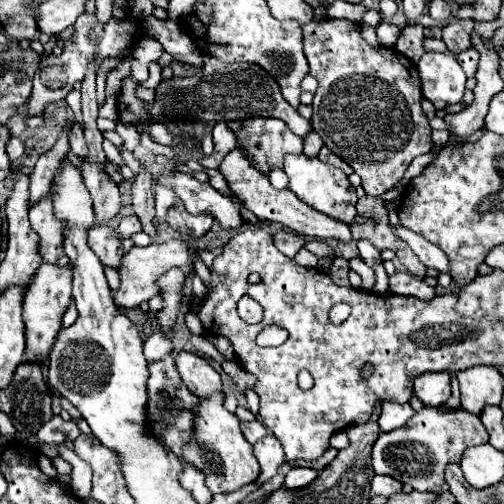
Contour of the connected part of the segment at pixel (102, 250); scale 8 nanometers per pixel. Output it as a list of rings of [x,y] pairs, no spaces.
[[[92,227],[88,233],[88,245],[100,257],[100,263],[104,267],[120,269],[124,257],[122,239],[112,227]]]

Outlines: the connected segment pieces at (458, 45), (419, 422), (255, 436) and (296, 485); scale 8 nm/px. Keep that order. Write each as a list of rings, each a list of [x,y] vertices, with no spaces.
[[[450,23],[444,27],[442,31],[442,41],[446,43],[448,51],[452,51],[454,55],[466,51],[472,43],[470,43],[470,35],[460,27],[460,23]]]
[[[422,407],[414,417],[410,419],[408,425],[380,433],[378,441],[374,443],[372,449],[372,467],[380,475],[390,475],[398,479],[400,483],[410,483],[416,491],[434,491],[444,485],[444,469],[448,463],[460,463],[462,453],[472,447],[472,445],[482,445],[488,443],[488,431],[482,425],[478,415],[470,415],[464,409],[448,409],[448,407]]]
[[[254,419],[254,421],[250,421],[250,423],[242,423],[242,433],[244,433],[244,437],[254,445],[256,441],[260,441],[260,439],[268,433],[268,429],[266,429],[258,419]]]
[[[292,467],[288,473],[286,473],[286,487],[288,489],[300,489],[300,487],[306,487],[308,483],[312,483],[316,479],[318,471],[316,469],[308,469],[308,467]]]

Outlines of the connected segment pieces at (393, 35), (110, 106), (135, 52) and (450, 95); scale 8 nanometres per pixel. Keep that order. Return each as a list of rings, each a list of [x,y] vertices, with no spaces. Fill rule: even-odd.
[[[380,23],[376,27],[376,33],[378,33],[378,41],[382,47],[394,47],[396,39],[400,37],[400,29],[390,23]]]
[[[106,97],[104,107],[100,107],[100,117],[118,123],[118,117],[120,117],[120,115],[118,115],[118,111],[116,111],[116,97]]]
[[[140,41],[132,49],[132,69],[130,77],[138,83],[144,83],[148,79],[148,65],[152,61],[158,61],[162,55],[162,47],[156,41]]]
[[[424,53],[418,61],[422,93],[436,109],[460,103],[466,75],[452,53]]]

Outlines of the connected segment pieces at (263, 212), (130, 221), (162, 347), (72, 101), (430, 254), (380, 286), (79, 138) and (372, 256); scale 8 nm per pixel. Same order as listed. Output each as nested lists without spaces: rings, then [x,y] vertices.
[[[234,147],[220,163],[218,171],[224,175],[230,191],[244,201],[246,209],[250,209],[256,217],[260,219],[268,219],[268,221],[278,221],[282,223],[284,227],[292,229],[294,233],[298,235],[304,235],[304,237],[310,237],[310,239],[336,239],[336,241],[350,241],[350,231],[344,223],[338,223],[334,219],[328,219],[326,215],[314,211],[312,207],[308,207],[306,203],[302,203],[300,199],[296,199],[296,195],[292,195],[290,189],[274,189],[268,181],[266,175],[258,173],[254,167],[250,167],[250,161],[244,159],[244,153]]]
[[[128,215],[128,217],[120,219],[120,229],[118,229],[120,235],[130,237],[132,233],[138,233],[138,231],[142,231],[142,225],[140,225],[140,221],[138,221],[136,215]]]
[[[152,333],[144,341],[144,357],[148,363],[152,363],[164,355],[170,355],[170,351],[172,351],[172,343],[168,343],[162,333]]]
[[[72,90],[68,94],[65,100],[69,105],[69,107],[74,112],[75,121],[78,122],[83,128],[84,124],[83,124],[83,117],[82,117],[82,111],[81,111],[81,93],[79,94],[79,92]]]
[[[392,227],[392,231],[396,231],[396,235],[408,243],[408,247],[418,255],[418,259],[426,265],[436,269],[438,273],[450,273],[450,265],[448,265],[448,257],[444,255],[444,251],[440,251],[440,247],[428,243],[428,239],[424,239],[422,235],[416,235],[412,231],[408,231],[406,227]]]
[[[382,260],[376,264],[374,271],[376,275],[376,282],[371,292],[378,294],[382,297],[390,297],[392,293],[390,292],[389,285],[388,285],[389,277],[385,271]]]
[[[74,123],[72,131],[70,131],[70,151],[80,159],[86,159],[86,155],[88,155],[88,147],[84,143],[84,133],[78,123]]]
[[[366,239],[358,240],[357,248],[358,251],[360,251],[360,257],[362,257],[370,267],[374,267],[374,263],[380,259],[380,251],[378,251],[372,243],[368,243]]]

